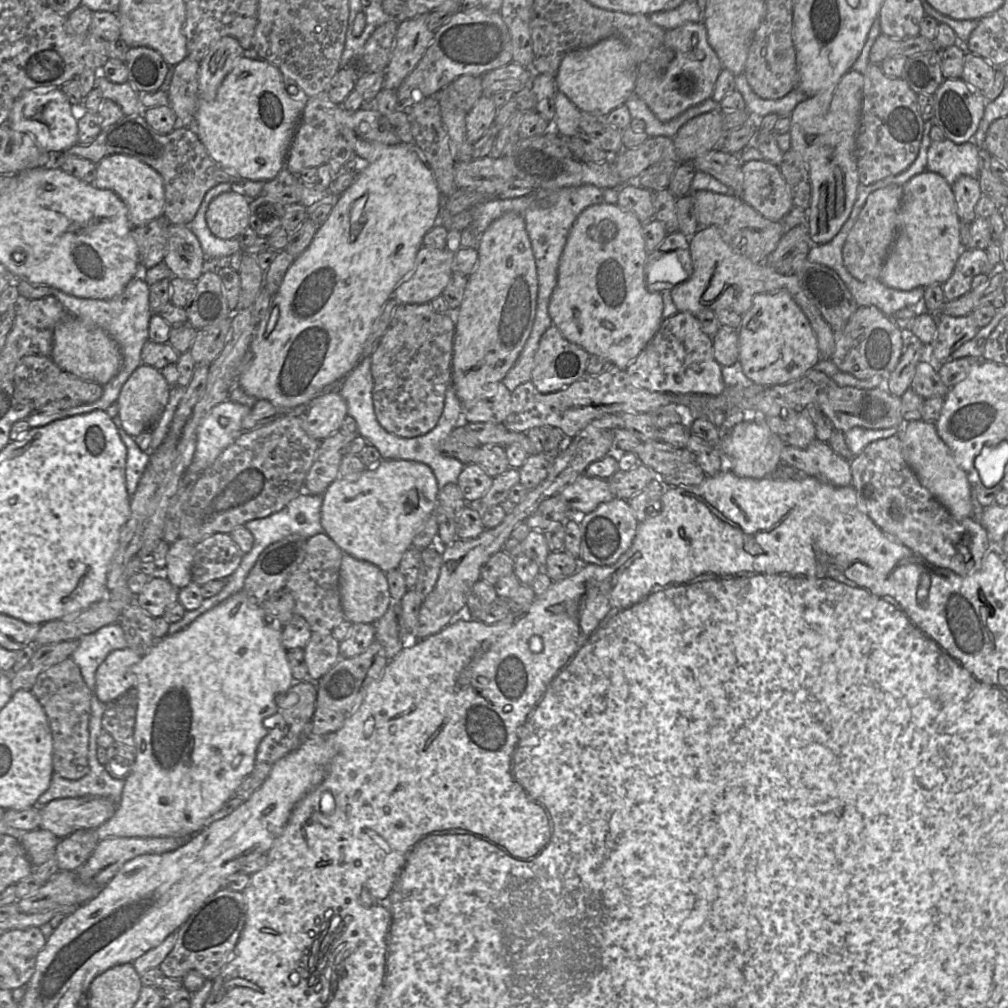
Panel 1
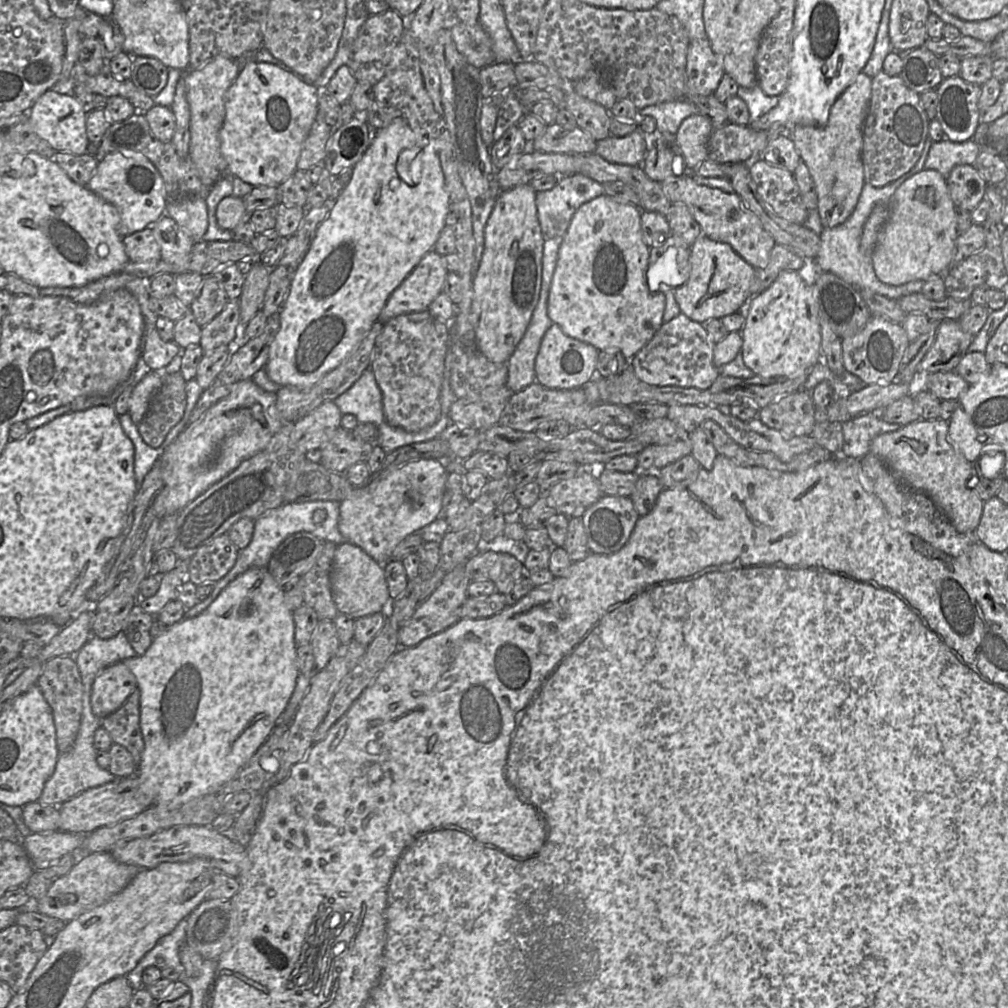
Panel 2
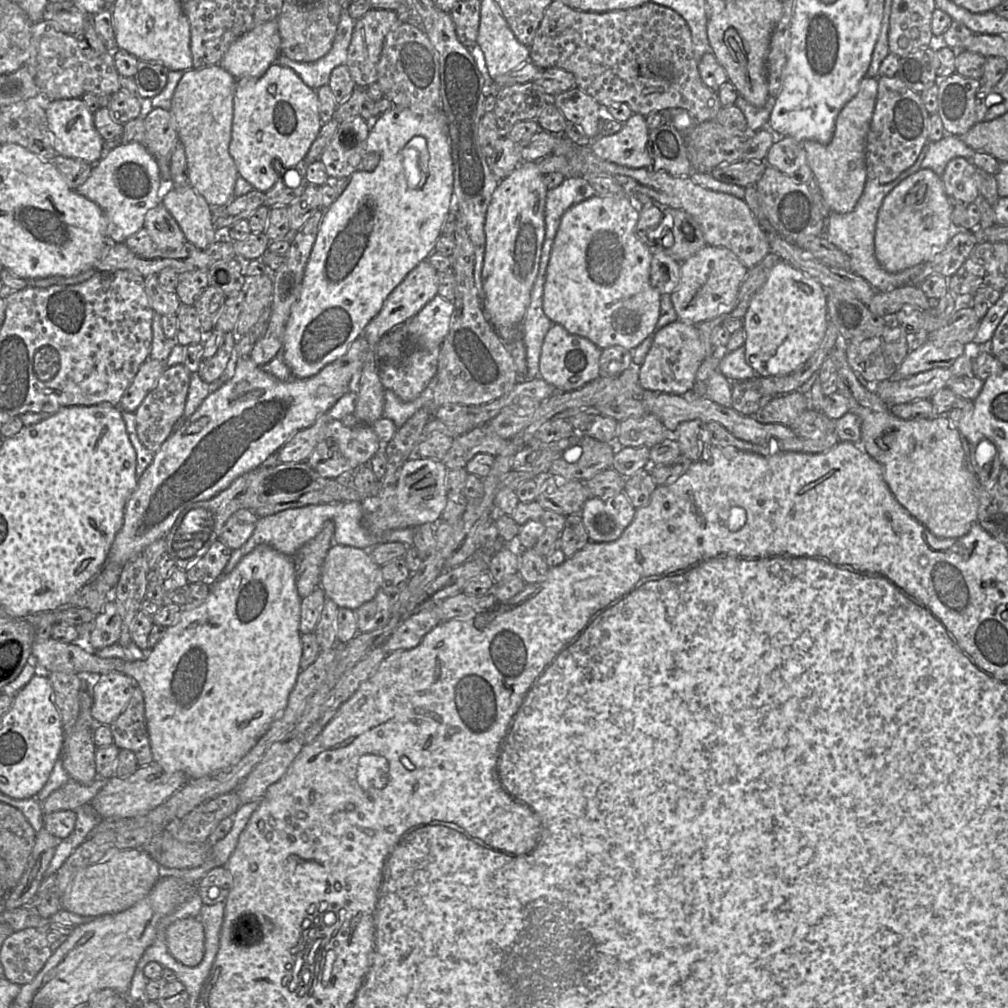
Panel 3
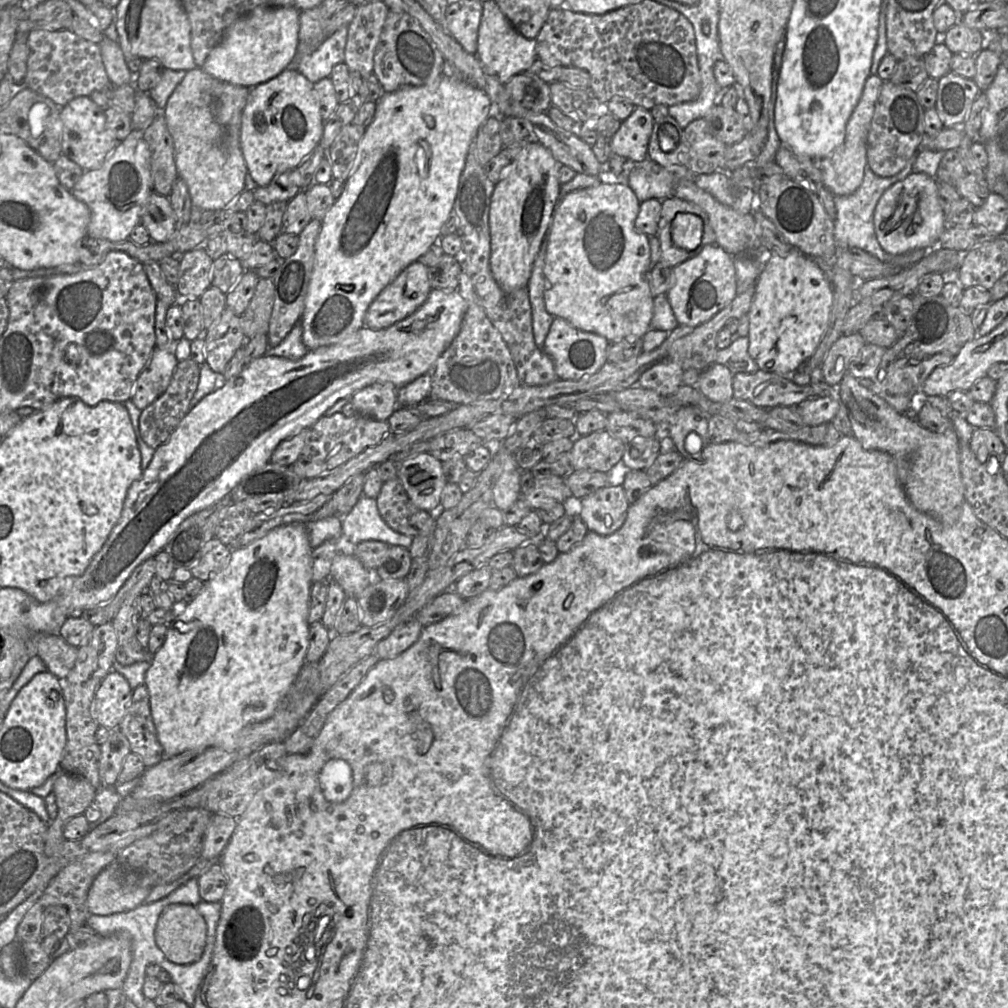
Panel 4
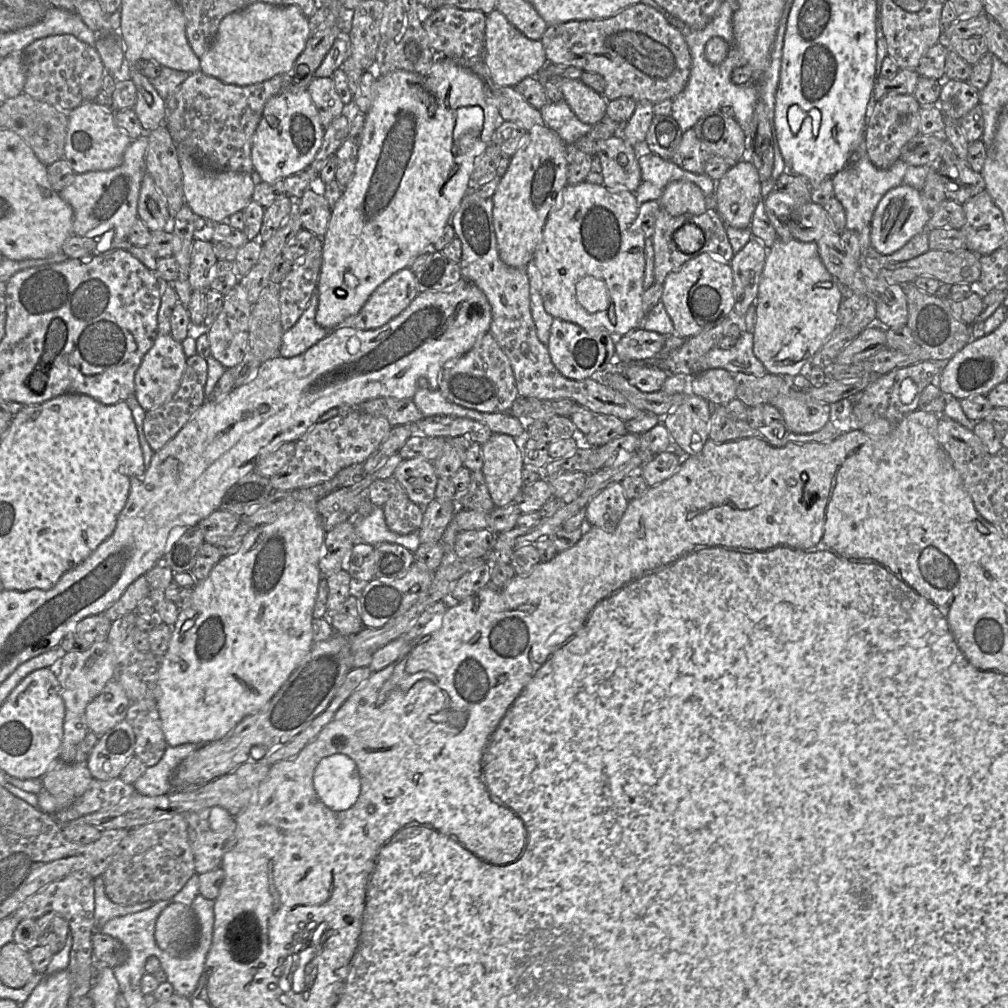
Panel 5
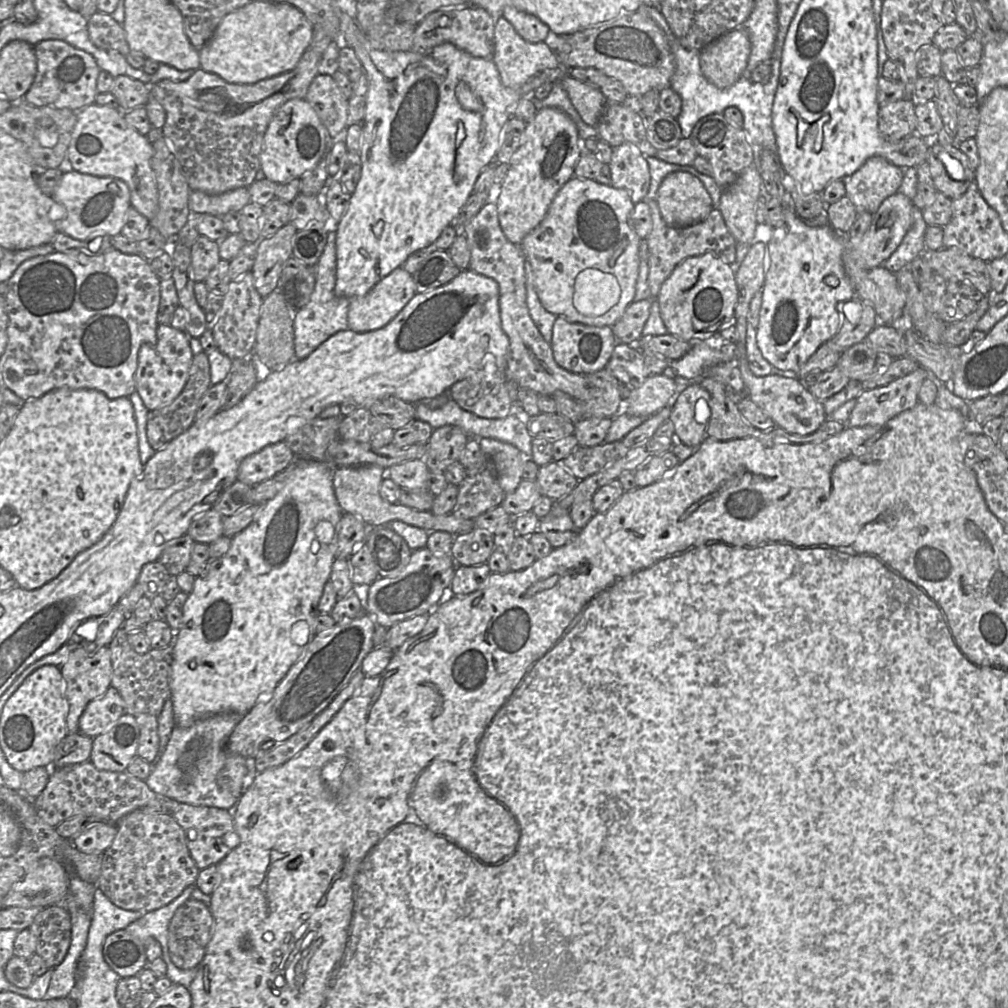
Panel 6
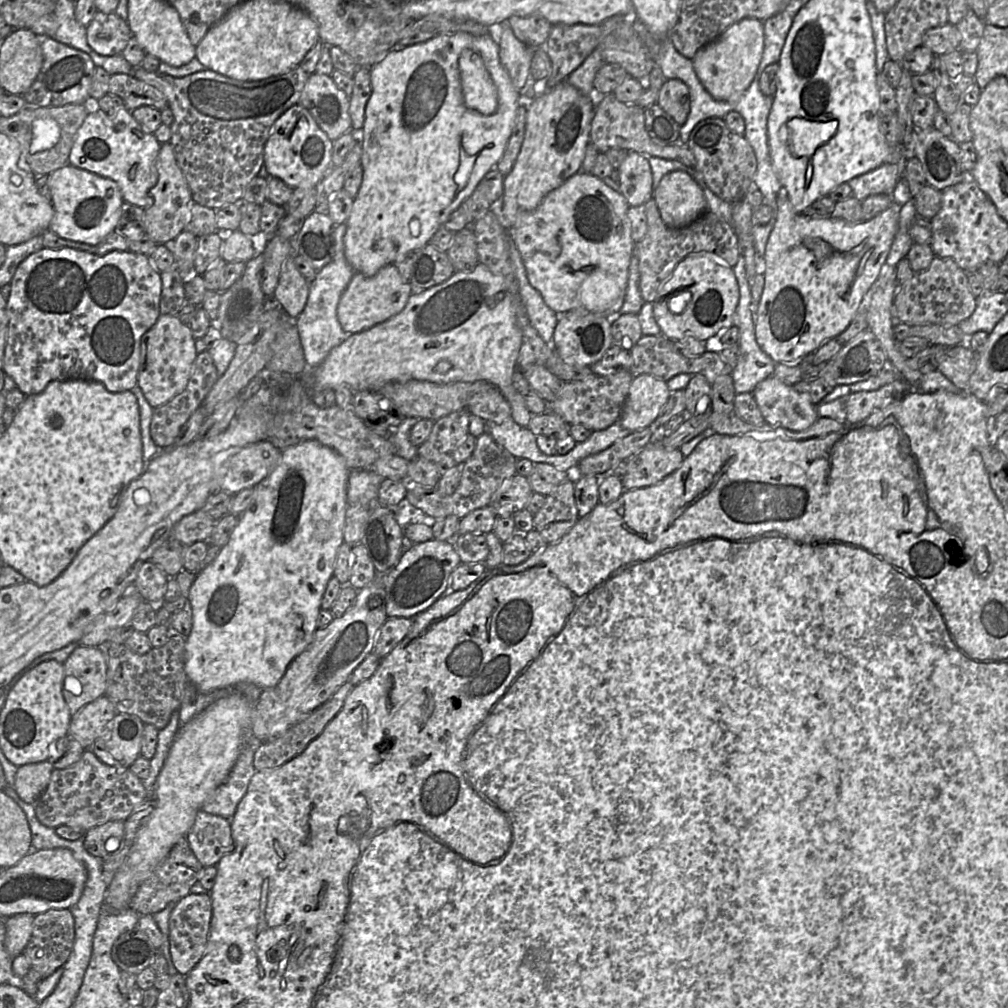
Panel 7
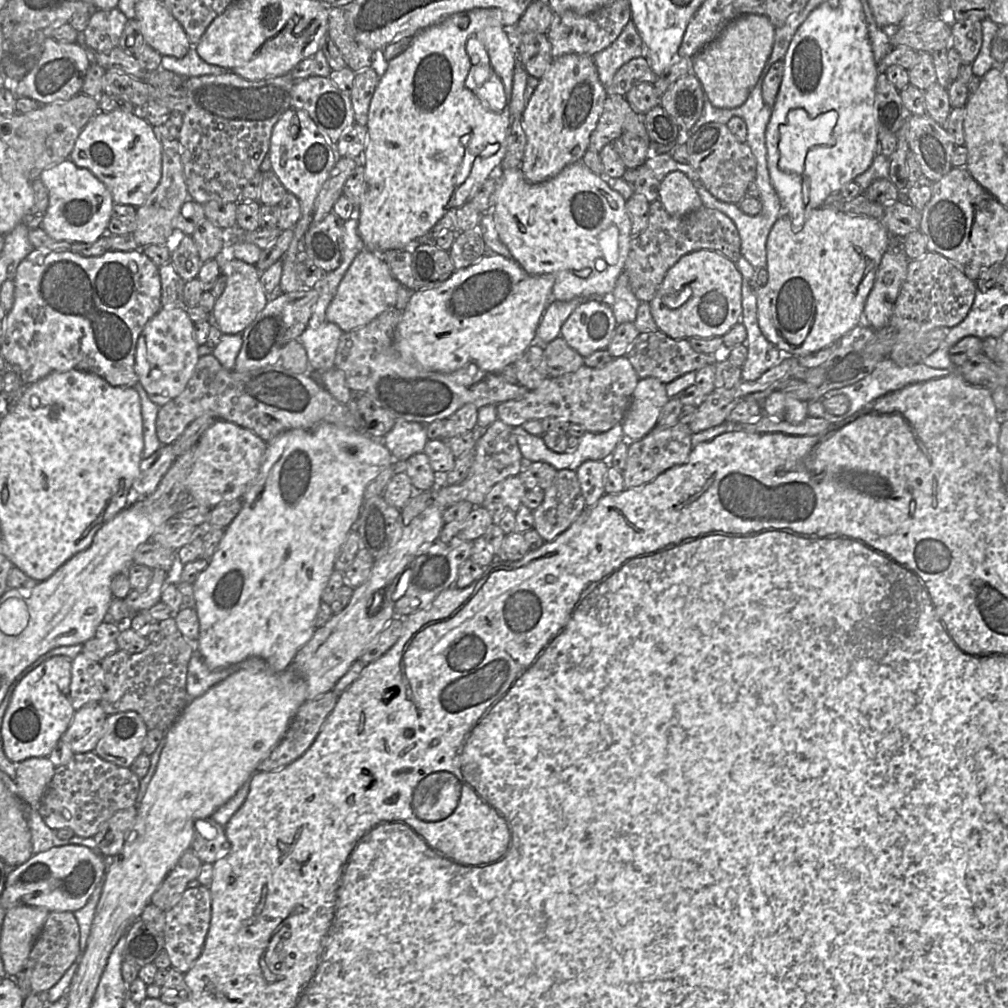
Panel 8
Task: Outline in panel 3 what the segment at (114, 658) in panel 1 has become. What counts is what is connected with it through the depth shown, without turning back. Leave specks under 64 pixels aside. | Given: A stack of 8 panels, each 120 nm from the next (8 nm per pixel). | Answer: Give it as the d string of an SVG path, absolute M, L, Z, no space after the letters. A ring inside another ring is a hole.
M110 673L97 676L92 682L91 714L94 720L99 724L110 726L126 709L135 687L134 680L125 674Z

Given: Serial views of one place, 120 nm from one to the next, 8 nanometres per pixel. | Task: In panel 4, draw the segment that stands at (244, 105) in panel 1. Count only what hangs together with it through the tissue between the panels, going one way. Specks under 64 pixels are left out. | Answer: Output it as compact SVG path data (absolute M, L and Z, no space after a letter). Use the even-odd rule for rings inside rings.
M287 68L271 80L251 88L243 110L240 130L240 146L248 174L259 187L266 187L275 176L296 169L319 145L323 127L313 83L297 70Z

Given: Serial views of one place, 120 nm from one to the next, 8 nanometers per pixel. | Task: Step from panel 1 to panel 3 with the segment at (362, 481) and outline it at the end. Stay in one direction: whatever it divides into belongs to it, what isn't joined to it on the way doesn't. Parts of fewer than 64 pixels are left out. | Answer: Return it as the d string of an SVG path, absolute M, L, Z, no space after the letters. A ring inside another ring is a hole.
M413 456L402 466L393 497L373 496L362 501L364 524L374 536L390 530L412 528L441 519L448 500L448 469L437 459Z

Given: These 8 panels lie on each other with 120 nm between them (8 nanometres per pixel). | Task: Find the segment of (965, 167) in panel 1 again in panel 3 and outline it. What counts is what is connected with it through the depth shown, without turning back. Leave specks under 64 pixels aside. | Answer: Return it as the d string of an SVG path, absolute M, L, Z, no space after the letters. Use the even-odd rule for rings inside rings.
M945 135L939 141L930 142L929 150L920 168L931 169L936 175L941 177L951 159L964 157L971 160L975 152L959 136Z

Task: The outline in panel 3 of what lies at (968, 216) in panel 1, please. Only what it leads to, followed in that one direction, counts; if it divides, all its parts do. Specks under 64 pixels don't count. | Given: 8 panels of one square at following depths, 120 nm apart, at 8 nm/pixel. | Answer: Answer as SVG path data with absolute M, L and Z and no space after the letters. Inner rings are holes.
M964 157L951 159L941 179L947 196L965 204L973 203L980 195L976 167Z

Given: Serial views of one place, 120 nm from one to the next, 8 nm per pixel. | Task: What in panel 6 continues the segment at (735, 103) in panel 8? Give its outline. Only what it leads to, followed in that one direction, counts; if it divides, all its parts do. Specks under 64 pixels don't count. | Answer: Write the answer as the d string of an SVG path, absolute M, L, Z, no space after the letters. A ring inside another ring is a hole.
M742 25L705 46L700 53L700 67L705 78L725 89L735 84L746 69L751 43Z

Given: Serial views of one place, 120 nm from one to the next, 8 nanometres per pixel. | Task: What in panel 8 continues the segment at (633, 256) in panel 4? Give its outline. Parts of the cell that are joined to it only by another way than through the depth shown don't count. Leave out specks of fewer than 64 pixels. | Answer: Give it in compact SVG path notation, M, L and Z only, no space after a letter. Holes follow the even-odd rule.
M577 161L577 162L574 162L570 165L568 165L568 166L566 166L555 177L553 177L553 178L551 178L551 179L549 179L545 182L538 183L538 184L533 184L533 183L528 182L524 178L524 176L523 176L521 170L519 169L519 167L512 168L512 169L507 169L507 170L501 170L501 173L494 173L492 176L489 176L489 177L494 177L495 175L496 175L497 187L496 187L496 192L495 192L495 202L494 202L494 205L492 207L492 210L491 210L491 215L494 219L495 228L496 228L496 231L498 233L499 239L509 250L511 258L516 263L518 263L523 268L523 270L526 273L528 273L529 275L553 275L554 278L555 278L554 285L553 285L553 288L552 288L552 299L553 300L569 301L569 300L572 300L572 299L575 299L575 298L584 298L586 300L589 300L589 299L608 299L610 294L612 293L613 289L614 289L614 287L615 287L615 284L616 284L616 281L617 281L619 275L624 270L625 261L627 259L627 256L628 256L628 253L629 253L629 250L630 250L630 241L631 241L631 238L632 238L632 235L631 235L631 221L630 221L630 218L629 218L628 213L627 213L626 208L625 208L626 200L618 192L612 190L607 185L604 176L596 175L595 173L591 172L581 161Z

